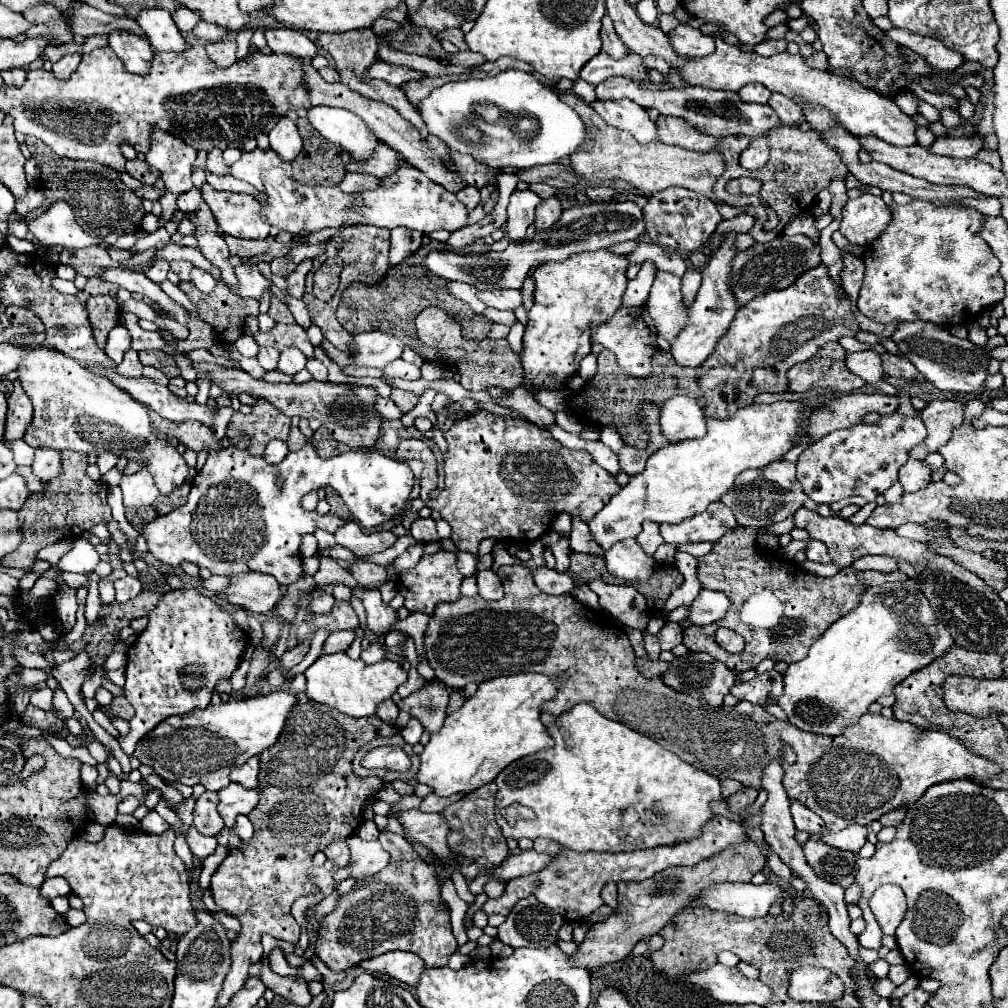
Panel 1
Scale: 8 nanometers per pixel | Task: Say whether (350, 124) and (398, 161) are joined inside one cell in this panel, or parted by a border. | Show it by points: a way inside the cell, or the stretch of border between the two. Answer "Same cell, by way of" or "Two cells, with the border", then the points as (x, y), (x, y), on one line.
Two cells, with the border (351, 161), (358, 164), (366, 163), (369, 159), (371, 159), (373, 153), (375, 152), (375, 149), (379, 146), (380, 142)

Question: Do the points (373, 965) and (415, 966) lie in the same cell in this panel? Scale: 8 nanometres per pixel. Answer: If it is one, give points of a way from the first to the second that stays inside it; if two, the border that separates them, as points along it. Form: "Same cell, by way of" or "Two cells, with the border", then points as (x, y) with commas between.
Same cell, by way of (410, 959)

